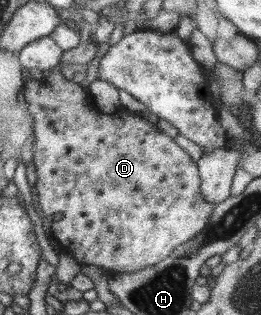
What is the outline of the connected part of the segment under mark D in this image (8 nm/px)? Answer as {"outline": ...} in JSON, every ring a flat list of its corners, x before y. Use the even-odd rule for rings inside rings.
{"outline":[[60,70,44,71,42,82,37,81,37,79,29,80,23,87,23,94,34,126,34,143,32,144,34,159,32,162,36,168,37,182,33,189,37,197,37,204,44,212,44,216,51,219,52,238,56,239,62,246,63,253,74,256,75,260,83,265,100,266,107,272,137,272,163,260,173,252,176,246,191,240,193,236,206,227,216,205,207,202,201,194,198,166,191,160,189,153,182,146,157,129,154,118,136,116,136,114,131,114,131,111,127,111,125,107,112,115,104,114,92,104,86,87,81,87,80,83,64,78,64,74]]}

